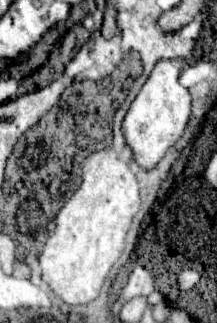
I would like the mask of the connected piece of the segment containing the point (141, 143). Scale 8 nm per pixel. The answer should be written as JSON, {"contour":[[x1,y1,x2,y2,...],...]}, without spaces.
{"contour":[[160,60,122,122,122,134,132,150,132,160,142,164,142,170,152,170,164,158,168,148,184,134,186,122,190,118,190,92,178,82,182,60]]}

